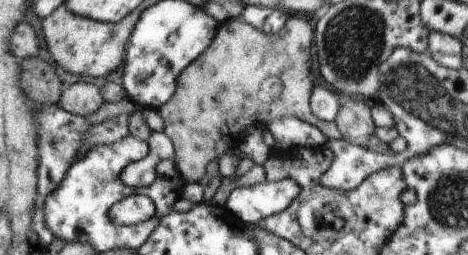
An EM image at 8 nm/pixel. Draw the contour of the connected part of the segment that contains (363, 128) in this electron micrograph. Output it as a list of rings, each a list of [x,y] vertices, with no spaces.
[[[344,98],[334,124],[338,126],[340,138],[358,148],[366,148],[368,138],[376,132],[376,124],[372,122],[370,114],[370,104],[364,100]]]

